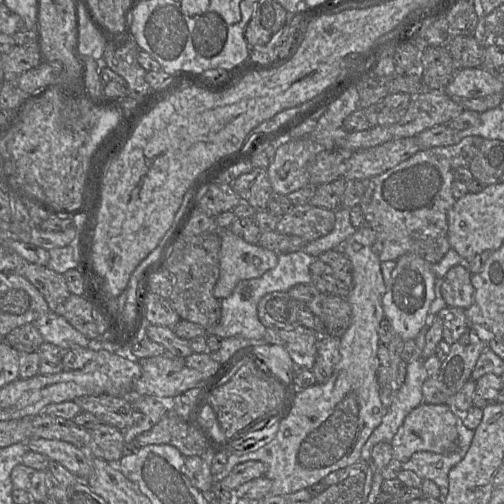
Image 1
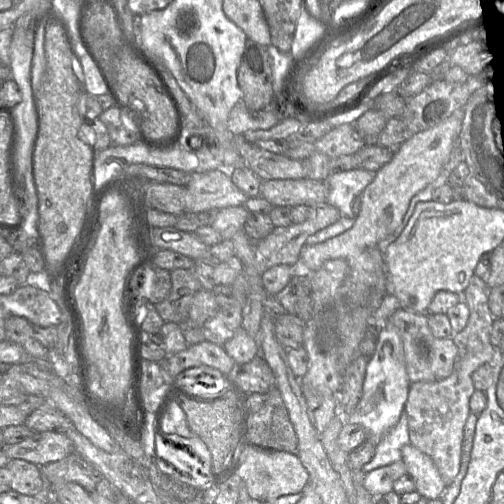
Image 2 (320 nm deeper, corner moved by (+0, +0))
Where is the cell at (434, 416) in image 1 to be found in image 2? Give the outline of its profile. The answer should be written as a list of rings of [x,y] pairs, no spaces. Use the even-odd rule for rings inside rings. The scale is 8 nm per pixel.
[[[403,446],[402,460],[416,485],[416,491],[423,499],[438,499],[445,492],[447,485],[443,481],[433,460],[413,446]]]

